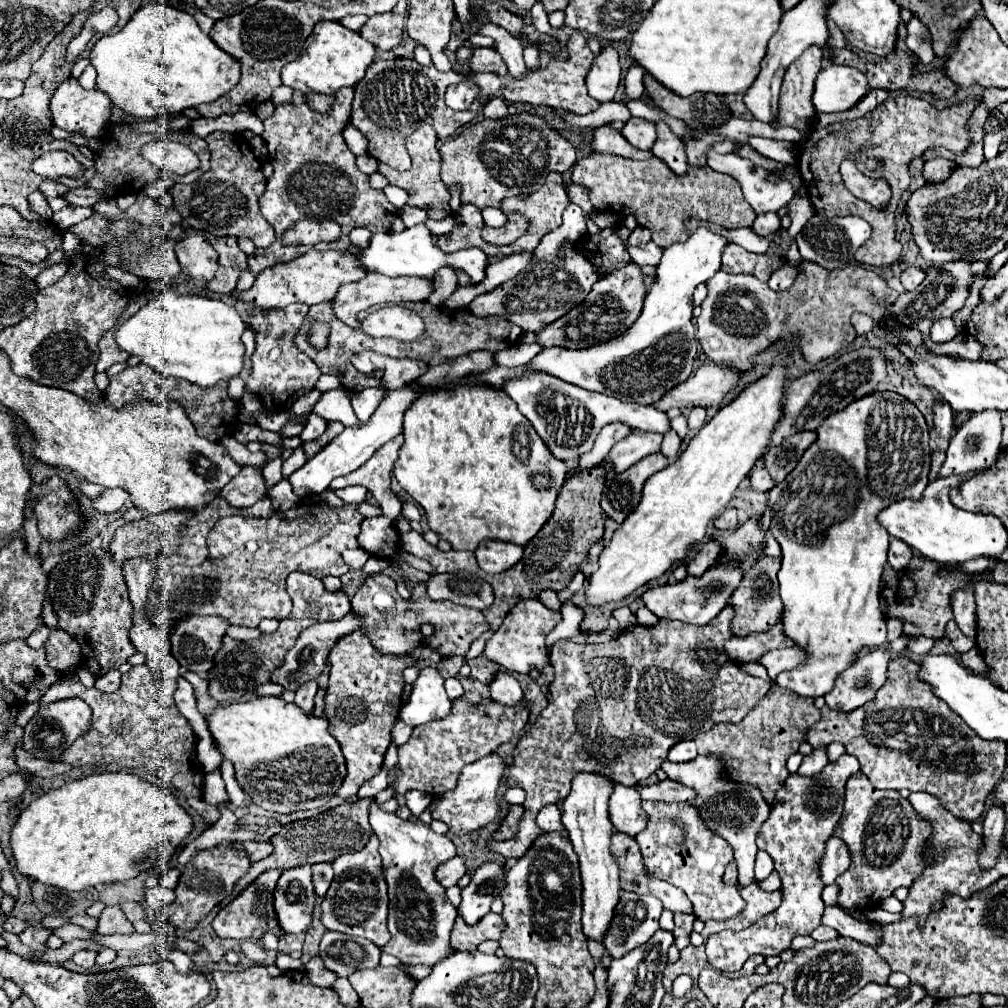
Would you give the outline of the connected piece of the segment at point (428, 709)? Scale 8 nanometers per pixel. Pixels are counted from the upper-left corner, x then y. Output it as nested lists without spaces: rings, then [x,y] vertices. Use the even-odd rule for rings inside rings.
[[[428,666],[412,684],[410,702],[400,708],[400,718],[414,728],[430,720],[446,718],[450,714],[450,708],[452,702],[446,696],[444,678],[434,666]]]

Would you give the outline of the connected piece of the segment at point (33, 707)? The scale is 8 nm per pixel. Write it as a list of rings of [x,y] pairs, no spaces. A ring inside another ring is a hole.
[[[36,700],[36,702],[26,702],[26,704],[22,706],[22,710],[18,712],[18,718],[16,718],[16,724],[18,724],[18,726],[24,728],[24,724],[38,712],[38,708],[40,708],[38,702],[40,702],[40,700]]]

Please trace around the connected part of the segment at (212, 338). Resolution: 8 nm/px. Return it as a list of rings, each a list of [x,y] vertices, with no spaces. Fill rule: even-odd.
[[[164,290],[130,316],[116,330],[114,340],[124,352],[138,358],[142,364],[166,376],[184,378],[206,388],[214,386],[218,380],[230,380],[232,376],[238,376],[244,368],[244,344],[240,340],[244,330],[244,320],[220,298]]]

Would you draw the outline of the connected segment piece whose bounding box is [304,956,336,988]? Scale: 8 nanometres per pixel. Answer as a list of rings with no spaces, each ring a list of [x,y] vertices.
[[[318,956],[312,958],[304,966],[304,970],[306,970],[306,976],[310,978],[310,982],[320,988],[332,988],[334,980],[336,980],[336,976],[332,976],[332,972],[328,972],[328,968],[324,968],[324,962]]]

